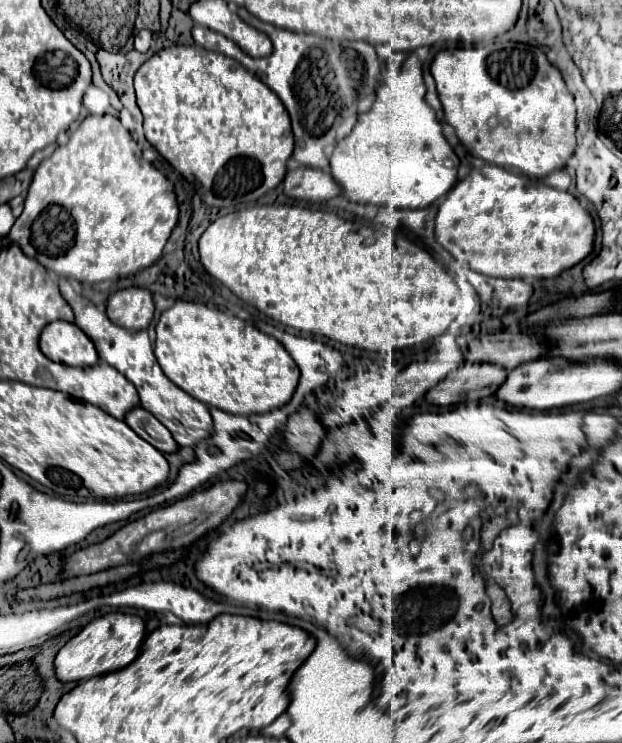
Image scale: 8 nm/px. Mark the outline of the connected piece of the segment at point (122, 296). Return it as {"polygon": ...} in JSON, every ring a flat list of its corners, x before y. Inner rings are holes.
{"polygon":[[123,288,109,296,107,316,121,328,145,330,153,322,153,296,147,288]]}

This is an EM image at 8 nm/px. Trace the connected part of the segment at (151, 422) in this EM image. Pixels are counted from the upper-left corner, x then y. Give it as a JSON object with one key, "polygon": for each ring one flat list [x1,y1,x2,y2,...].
{"polygon":[[137,406,131,412,127,412,125,422,133,428,133,432,137,436,141,436,143,440,147,440,151,446,155,446,159,452,163,454,171,454,177,452,177,444,173,440,173,436,167,432,167,428,163,428,163,424,159,424,159,420,155,420,155,416,151,416,151,412,147,412,145,408]]}

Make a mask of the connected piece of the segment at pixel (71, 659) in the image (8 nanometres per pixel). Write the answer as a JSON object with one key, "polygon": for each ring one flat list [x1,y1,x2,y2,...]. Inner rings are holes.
{"polygon":[[111,612,101,618,95,618,57,652,55,674,61,682,79,682,91,676,119,670,131,664,139,656,143,638,145,638,145,622,139,616]]}

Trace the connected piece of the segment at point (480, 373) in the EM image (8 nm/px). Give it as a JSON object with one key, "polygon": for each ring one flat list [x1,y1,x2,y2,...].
{"polygon":[[463,364,429,390,425,398,437,406,461,404,461,396,465,402,481,400,493,396,505,378,505,370,495,364]]}

